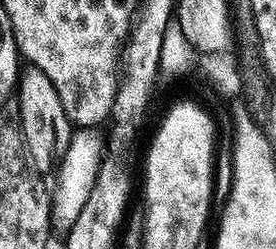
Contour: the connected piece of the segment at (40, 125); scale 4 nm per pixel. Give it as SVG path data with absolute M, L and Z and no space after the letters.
M30 65L20 70L17 80L17 99L19 95L18 126L23 132L23 141L27 144L27 154L36 171L47 173L54 168L63 157L70 143L73 124L61 105L61 97L57 97L57 89L41 69Z

